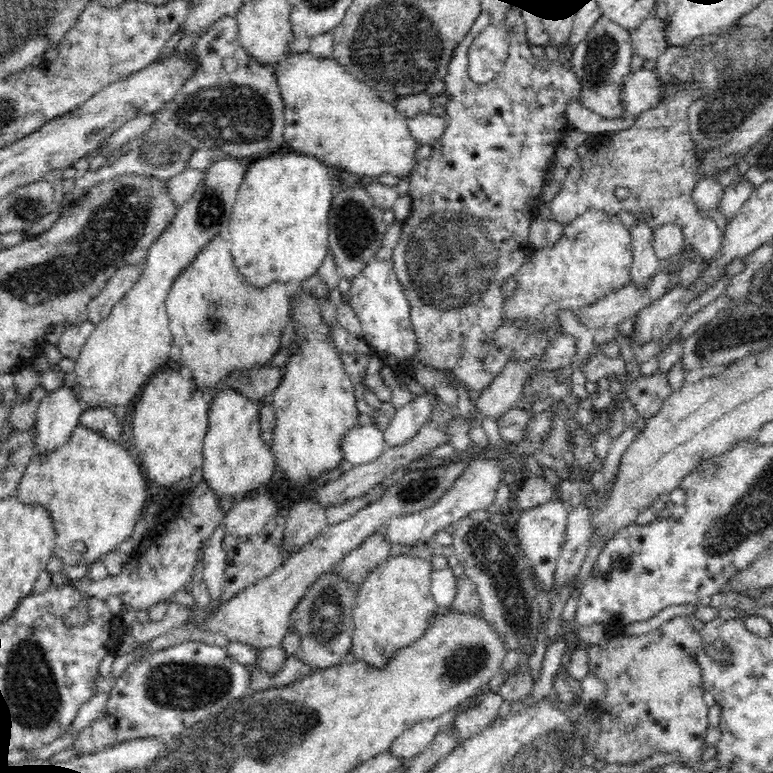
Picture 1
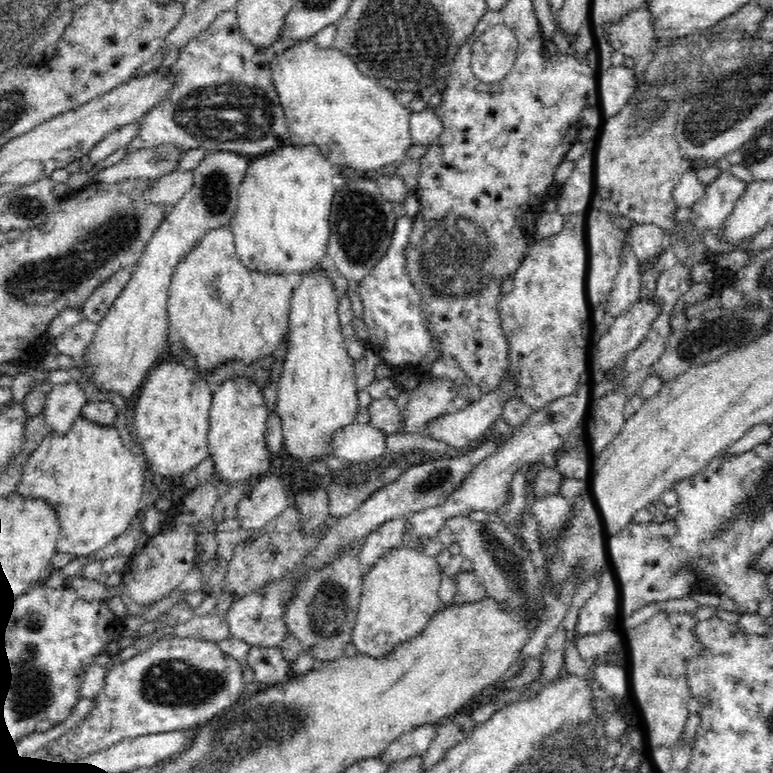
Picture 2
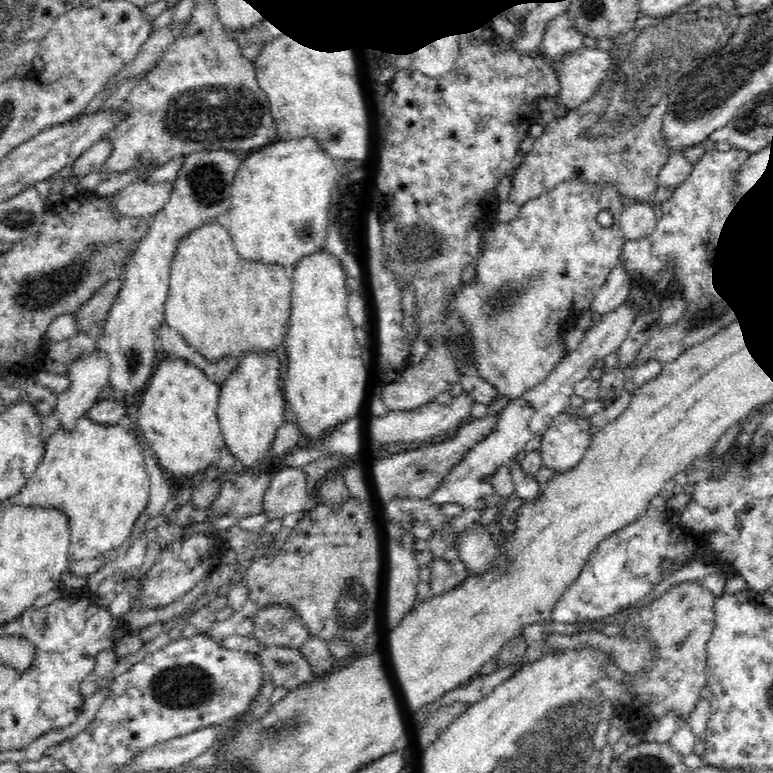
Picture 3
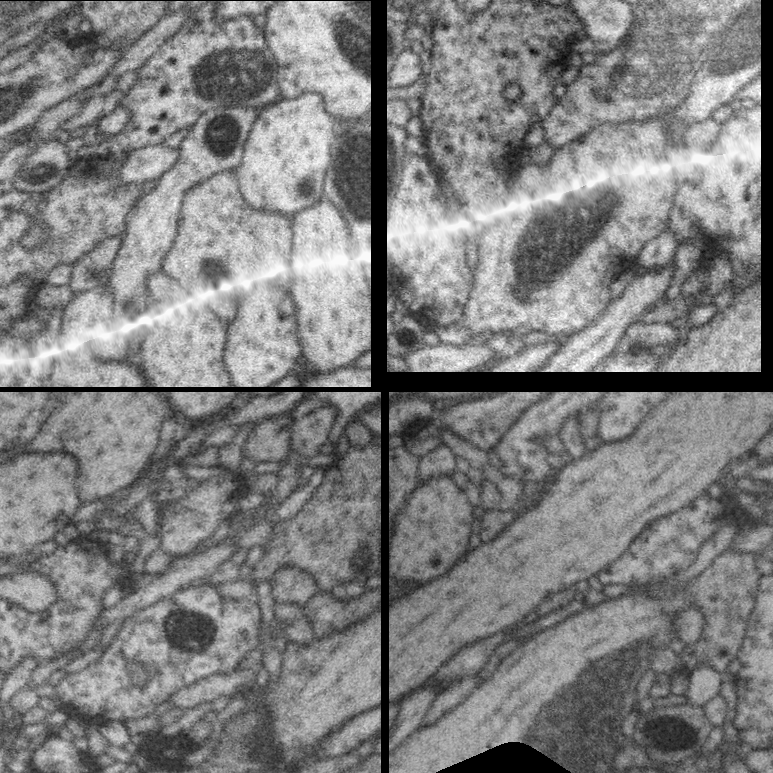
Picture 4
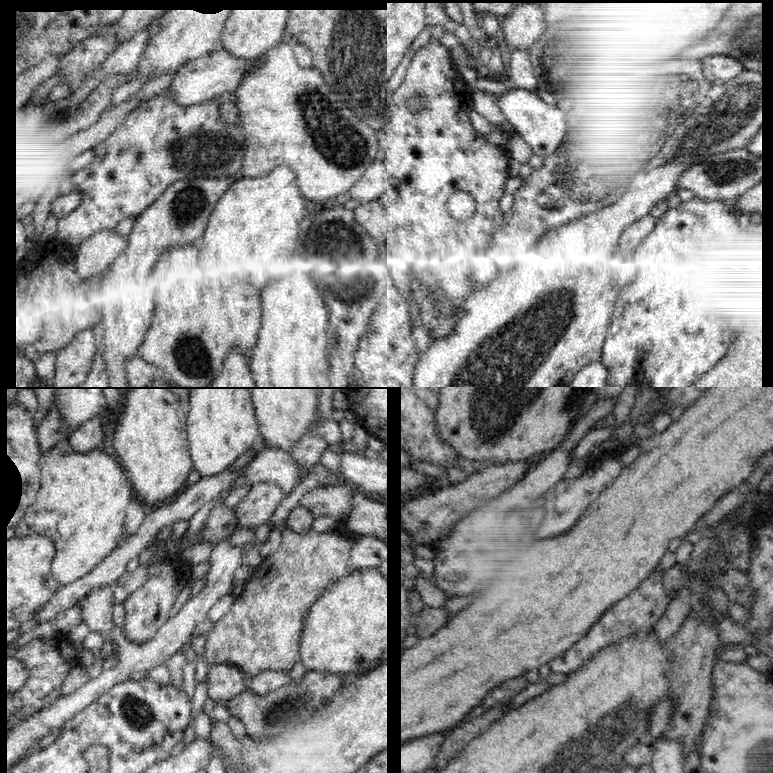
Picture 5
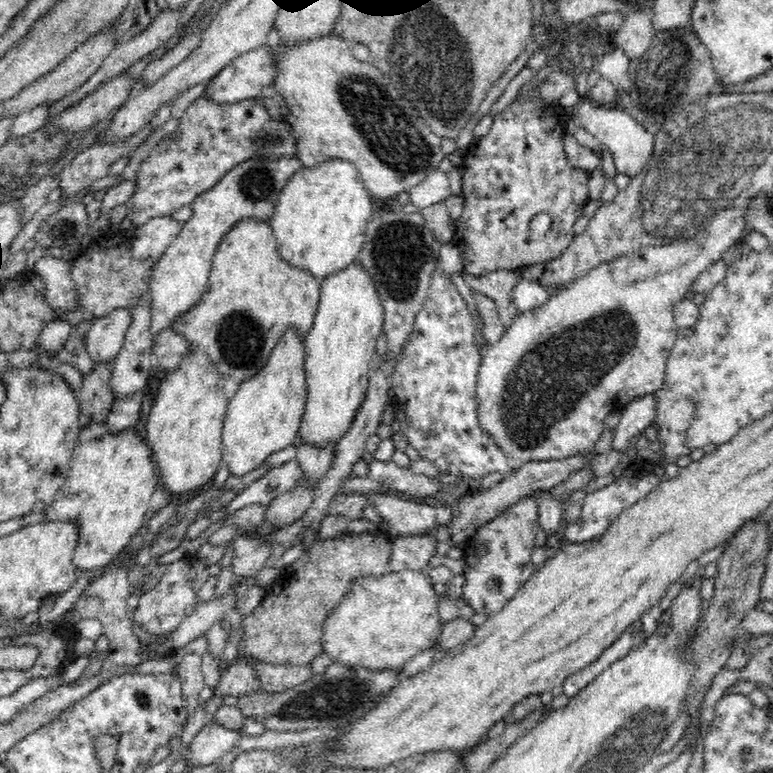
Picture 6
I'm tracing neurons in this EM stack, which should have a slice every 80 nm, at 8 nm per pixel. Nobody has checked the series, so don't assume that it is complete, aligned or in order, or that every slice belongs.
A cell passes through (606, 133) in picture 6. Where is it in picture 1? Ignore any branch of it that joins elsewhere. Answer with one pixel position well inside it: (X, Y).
(641, 89)

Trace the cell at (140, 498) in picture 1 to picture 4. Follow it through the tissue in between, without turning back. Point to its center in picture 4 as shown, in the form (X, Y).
(107, 417)

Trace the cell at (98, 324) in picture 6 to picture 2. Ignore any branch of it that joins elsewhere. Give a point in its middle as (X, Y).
(97, 307)

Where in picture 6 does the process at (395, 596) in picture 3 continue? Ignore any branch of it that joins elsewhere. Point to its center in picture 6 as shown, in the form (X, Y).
(388, 619)

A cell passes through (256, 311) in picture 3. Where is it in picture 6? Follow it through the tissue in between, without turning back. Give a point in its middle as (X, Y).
(253, 297)

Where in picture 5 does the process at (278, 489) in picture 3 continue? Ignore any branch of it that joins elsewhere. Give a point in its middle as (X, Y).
(260, 505)

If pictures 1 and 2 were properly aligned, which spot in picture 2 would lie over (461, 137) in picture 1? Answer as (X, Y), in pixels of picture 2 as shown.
(470, 136)

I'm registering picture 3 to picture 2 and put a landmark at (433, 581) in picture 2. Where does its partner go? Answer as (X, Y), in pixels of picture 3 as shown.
(415, 578)

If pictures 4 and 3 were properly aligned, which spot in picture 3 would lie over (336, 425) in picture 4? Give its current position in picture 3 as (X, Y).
(313, 474)

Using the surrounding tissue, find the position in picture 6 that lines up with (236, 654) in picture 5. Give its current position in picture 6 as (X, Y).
(255, 653)

